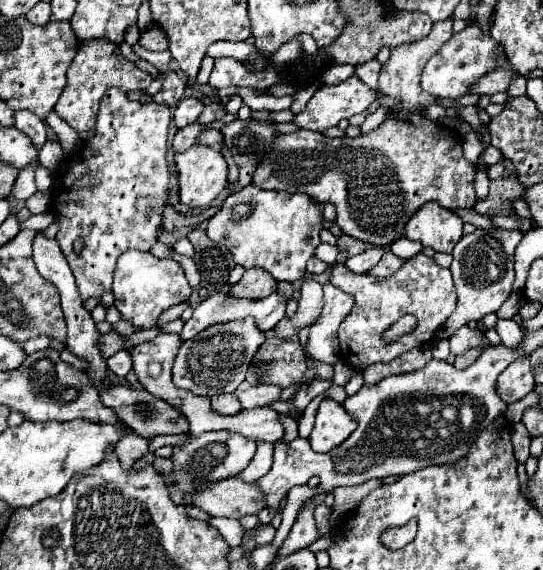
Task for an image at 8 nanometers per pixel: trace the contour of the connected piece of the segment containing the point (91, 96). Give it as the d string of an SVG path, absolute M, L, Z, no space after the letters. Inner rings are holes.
M101 39L83 41L73 63L67 69L67 85L63 89L63 95L59 97L59 103L55 105L55 111L81 135L81 139L91 139L95 135L101 97L109 87L118 87L124 92L132 92L147 88L152 81L150 74L123 58L117 45Z

